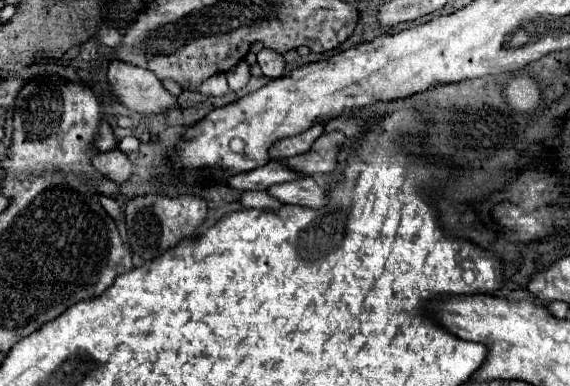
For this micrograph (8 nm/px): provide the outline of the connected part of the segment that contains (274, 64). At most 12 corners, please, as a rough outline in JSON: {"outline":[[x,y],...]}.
{"outline":[[269,47],[257,53],[263,75],[281,77],[283,57]]}

